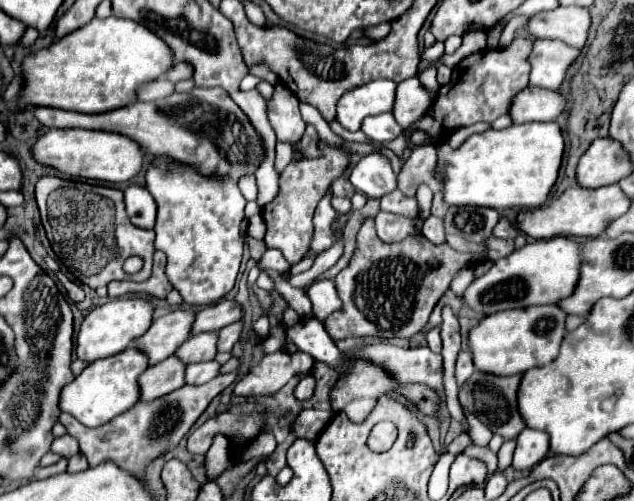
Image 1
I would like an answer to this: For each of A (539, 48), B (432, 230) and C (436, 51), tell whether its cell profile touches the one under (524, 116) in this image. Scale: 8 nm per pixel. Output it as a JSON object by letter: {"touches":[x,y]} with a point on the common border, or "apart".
{"A":{"touches":[543,88]},"B":"apart","C":"apart"}

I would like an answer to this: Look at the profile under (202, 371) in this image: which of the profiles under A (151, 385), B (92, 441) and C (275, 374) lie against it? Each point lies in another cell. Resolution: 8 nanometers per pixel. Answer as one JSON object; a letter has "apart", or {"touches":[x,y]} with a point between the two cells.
{"A":{"touches":[184,374]},"B":{"touches":[203,383]},"C":"apart"}

